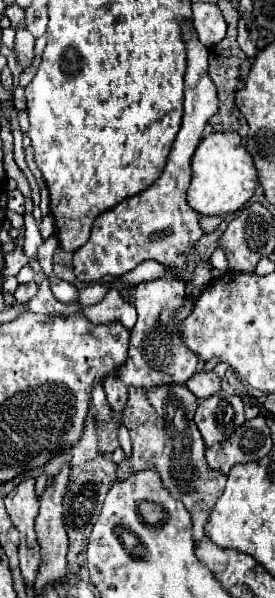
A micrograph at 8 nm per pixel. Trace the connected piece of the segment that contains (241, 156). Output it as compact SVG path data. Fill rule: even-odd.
M213 132L201 140L191 158L191 186L187 192L189 206L201 216L225 216L243 208L255 194L257 174L251 154L245 150L239 134Z

